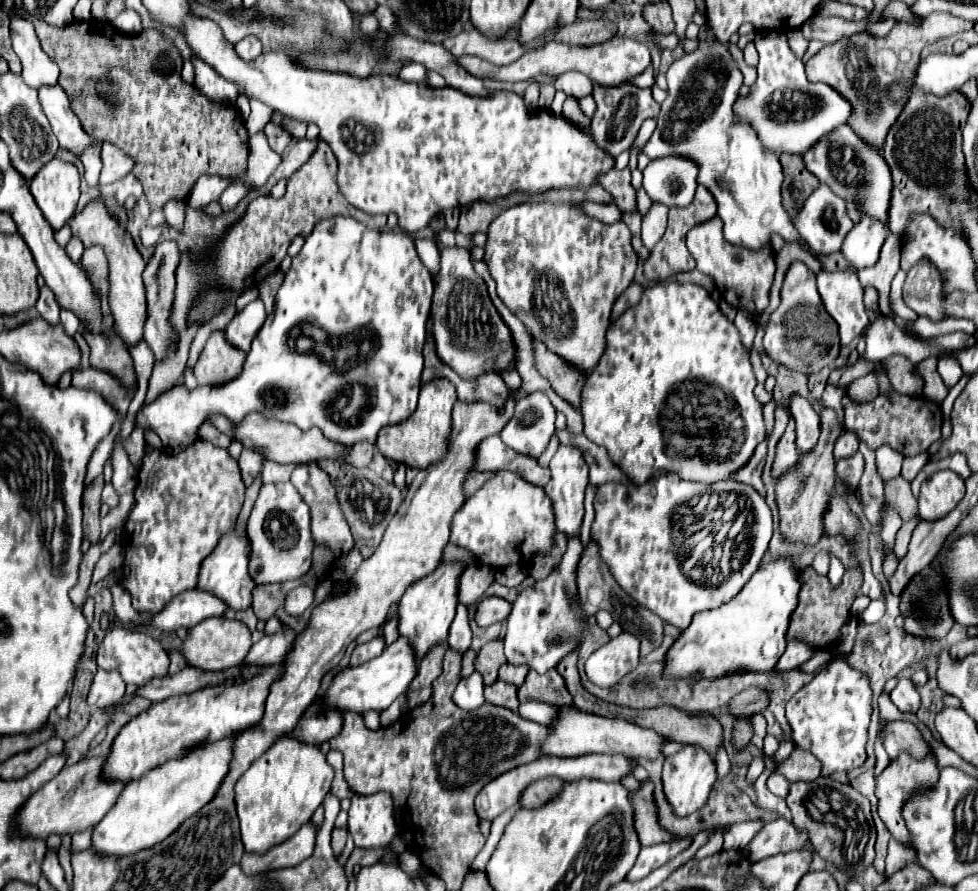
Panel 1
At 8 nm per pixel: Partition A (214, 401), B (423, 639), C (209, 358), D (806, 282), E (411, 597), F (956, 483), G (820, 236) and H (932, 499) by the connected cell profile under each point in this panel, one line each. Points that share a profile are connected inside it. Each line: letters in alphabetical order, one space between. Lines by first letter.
A
B E
C
D
F H
G

